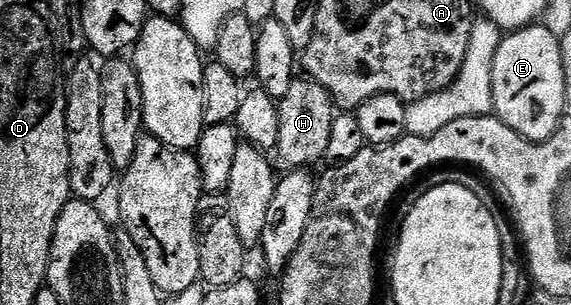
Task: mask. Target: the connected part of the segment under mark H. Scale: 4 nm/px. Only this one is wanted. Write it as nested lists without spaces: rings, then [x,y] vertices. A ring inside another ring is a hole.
[[[297,79],[286,93],[277,101],[279,107],[279,144],[277,146],[277,154],[279,153],[278,164],[284,165],[287,171],[303,171],[314,161],[323,161],[327,156],[327,148],[329,147],[329,130],[333,128],[333,119],[337,112],[337,106],[332,101],[331,96],[325,91],[325,87],[321,87],[315,81],[310,79]]]

